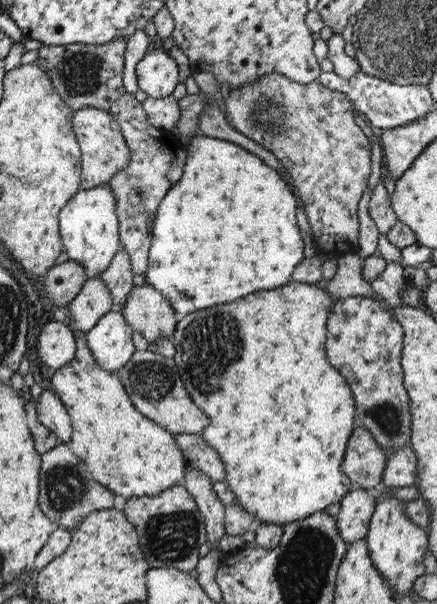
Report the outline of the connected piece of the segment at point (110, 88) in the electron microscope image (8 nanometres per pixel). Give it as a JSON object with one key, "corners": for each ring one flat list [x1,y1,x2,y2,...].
{"corners":[[117,37,101,45,72,43,67,45,37,44,37,67,41,67,51,87,62,103,71,111,83,108,95,108,108,111,111,103,124,95,123,66,126,38]]}

